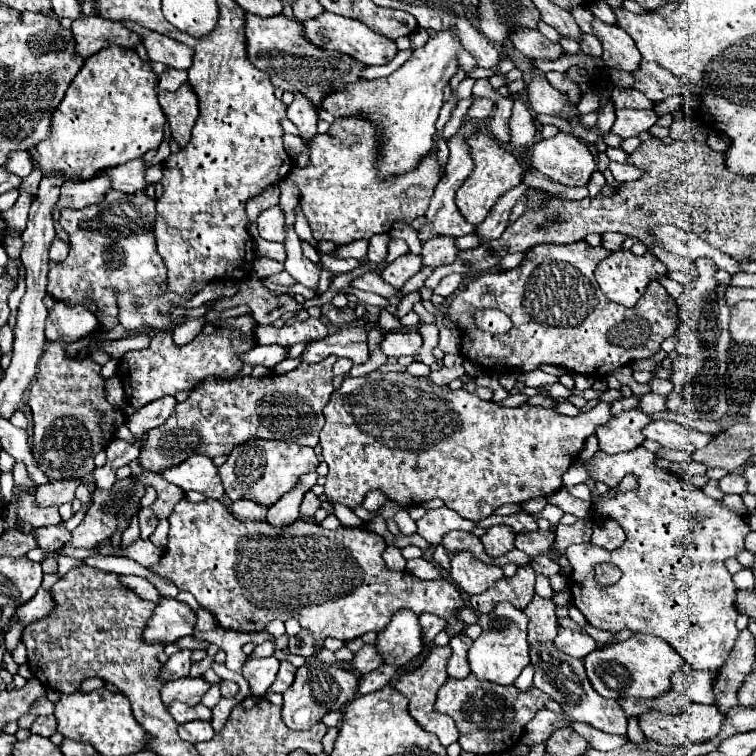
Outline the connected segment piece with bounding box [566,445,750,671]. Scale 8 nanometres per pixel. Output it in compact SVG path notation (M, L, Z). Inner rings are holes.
M642 445L618 455L598 451L590 461L586 461L586 467L590 471L590 479L596 481L622 481L624 473L634 473L638 477L638 489L620 493L604 501L606 517L616 519L626 533L626 541L620 549L606 551L592 543L570 545L566 549L566 559L574 569L570 585L574 597L572 603L582 611L592 627L608 631L620 631L624 627L636 633L656 635L670 643L682 655L682 659L690 663L692 669L718 671L738 635L738 629L734 625L738 617L738 611L734 607L736 587L730 571L726 571L726 559L736 557L740 551L744 551L744 539L750 533L746 519L728 511L722 501L706 497L692 483L676 479L672 473L658 469L654 465L654 453L650 453ZM602 561L610 561L622 569L622 579L616 585L598 587L594 583L594 565Z

